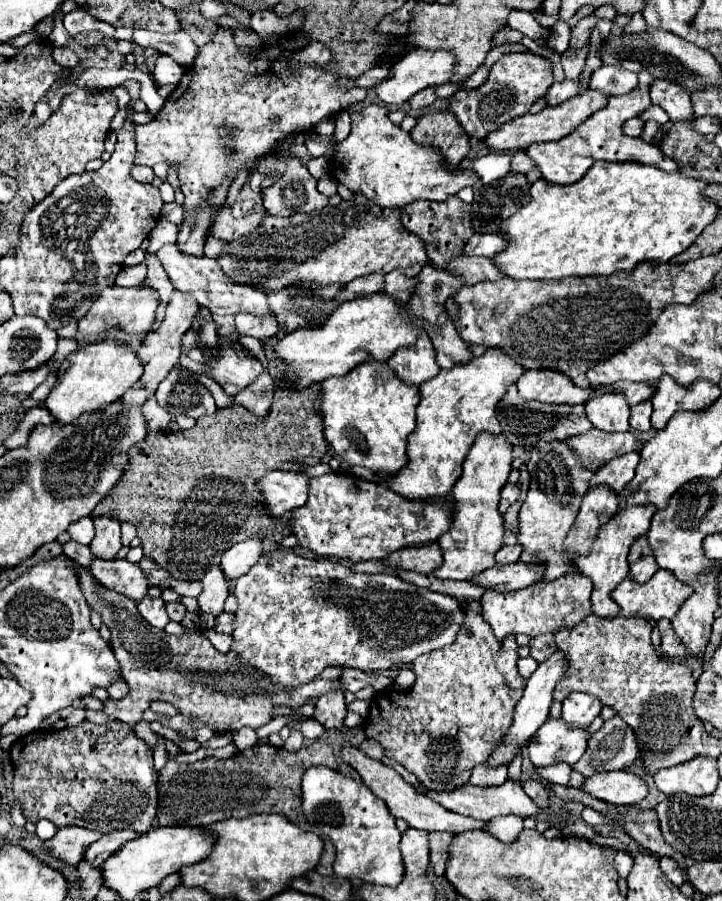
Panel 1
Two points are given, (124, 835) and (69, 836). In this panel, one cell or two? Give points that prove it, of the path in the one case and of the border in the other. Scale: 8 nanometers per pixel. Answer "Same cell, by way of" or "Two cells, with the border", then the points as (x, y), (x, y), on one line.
Two cells, with the border (84, 860), (87, 849), (93, 843), (95, 843), (95, 841), (101, 839), (101, 837), (104, 834)

